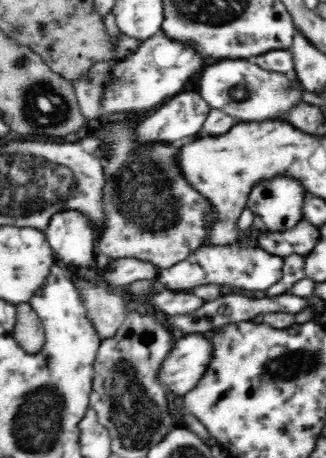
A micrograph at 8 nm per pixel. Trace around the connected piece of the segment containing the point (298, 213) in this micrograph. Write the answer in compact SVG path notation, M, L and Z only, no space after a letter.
M277 175L254 184L246 208L263 220L268 231L285 232L305 220L307 193L296 176Z

